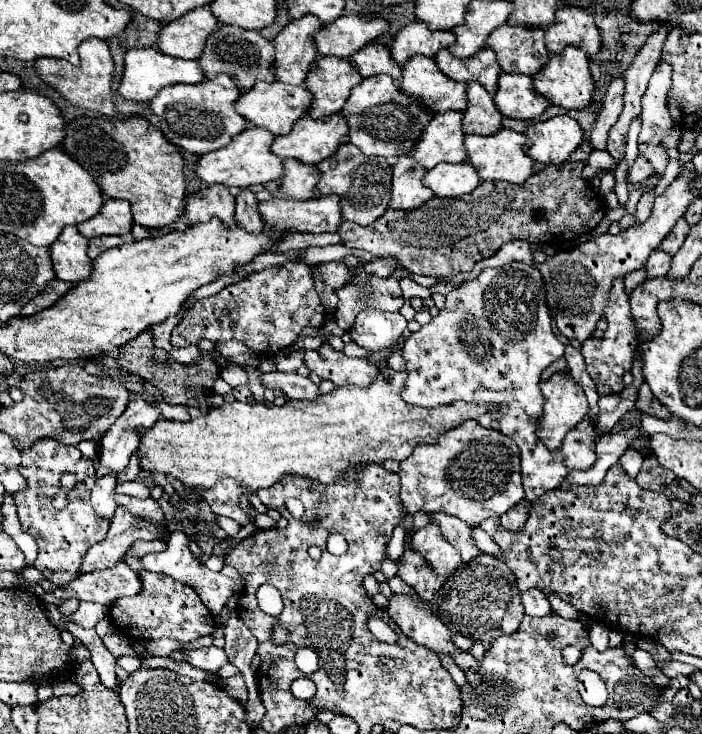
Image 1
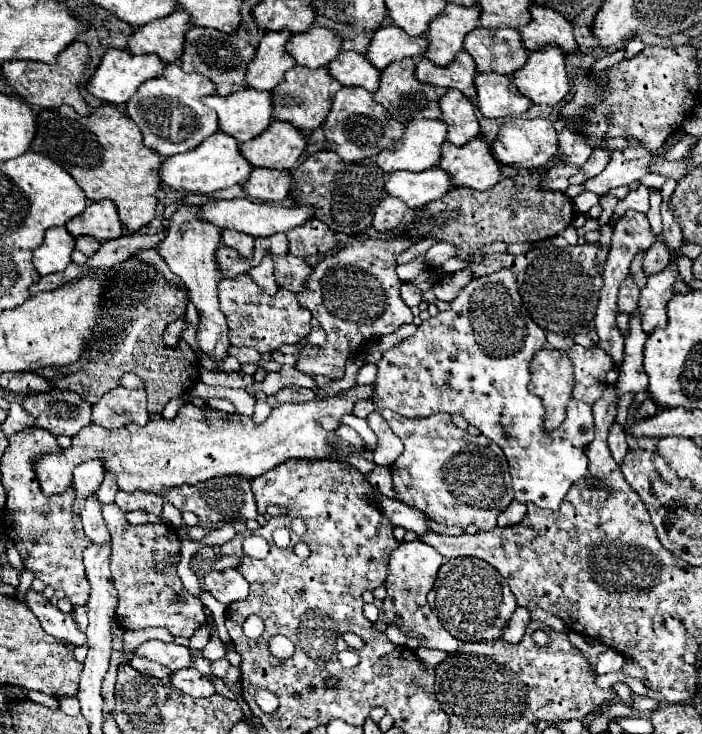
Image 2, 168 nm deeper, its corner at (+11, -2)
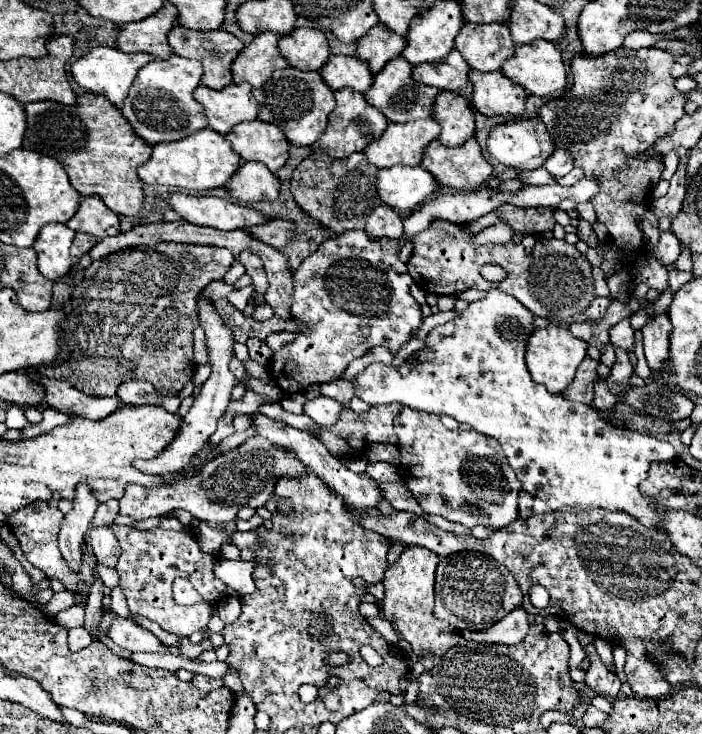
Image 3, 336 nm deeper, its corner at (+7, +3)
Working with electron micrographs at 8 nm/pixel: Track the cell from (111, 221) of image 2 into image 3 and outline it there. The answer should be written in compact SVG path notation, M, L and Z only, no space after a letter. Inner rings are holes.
M86 196L80 202L78 212L68 222L70 230L92 234L96 238L120 234L120 218L116 212L108 210L106 204L96 196Z

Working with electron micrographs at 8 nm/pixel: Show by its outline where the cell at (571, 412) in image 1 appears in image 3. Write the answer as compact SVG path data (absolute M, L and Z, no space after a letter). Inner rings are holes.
M548 324L546 328L536 328L526 346L526 364L534 382L544 384L550 394L560 394L574 378L578 364L586 358L588 344L576 336L568 328L560 328Z

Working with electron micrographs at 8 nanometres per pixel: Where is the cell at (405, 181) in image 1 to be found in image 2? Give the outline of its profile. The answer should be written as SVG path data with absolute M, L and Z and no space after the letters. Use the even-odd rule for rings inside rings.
M388 195L386 199L382 199L374 211L374 221L372 225L378 231L390 231L396 229L404 217L404 213L408 211L408 205L402 199L396 199L392 195Z

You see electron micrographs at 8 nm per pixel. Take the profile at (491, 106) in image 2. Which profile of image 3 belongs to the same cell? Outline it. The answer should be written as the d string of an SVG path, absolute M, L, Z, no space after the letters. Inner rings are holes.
M470 70L470 84L474 86L472 106L484 116L522 116L526 90L502 72L482 74L478 70Z

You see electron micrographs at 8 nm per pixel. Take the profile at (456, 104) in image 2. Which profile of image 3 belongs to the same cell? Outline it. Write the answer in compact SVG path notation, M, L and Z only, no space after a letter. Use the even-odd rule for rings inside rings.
M438 92L432 118L440 124L438 142L442 144L460 146L474 136L474 110L460 94Z

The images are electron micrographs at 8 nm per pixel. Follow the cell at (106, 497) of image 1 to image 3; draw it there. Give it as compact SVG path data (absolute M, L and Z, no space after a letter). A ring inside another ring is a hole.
M90 528L88 534L92 540L92 550L94 550L98 564L114 568L120 556L120 546L112 530L110 528Z

